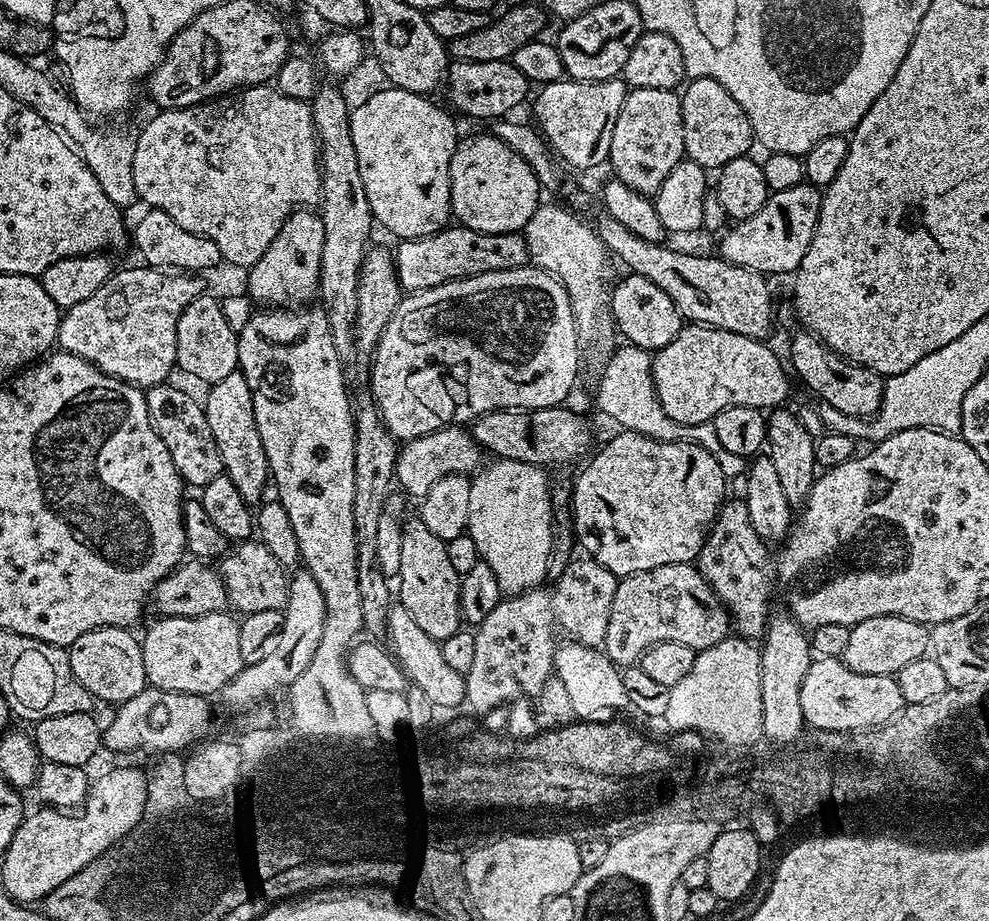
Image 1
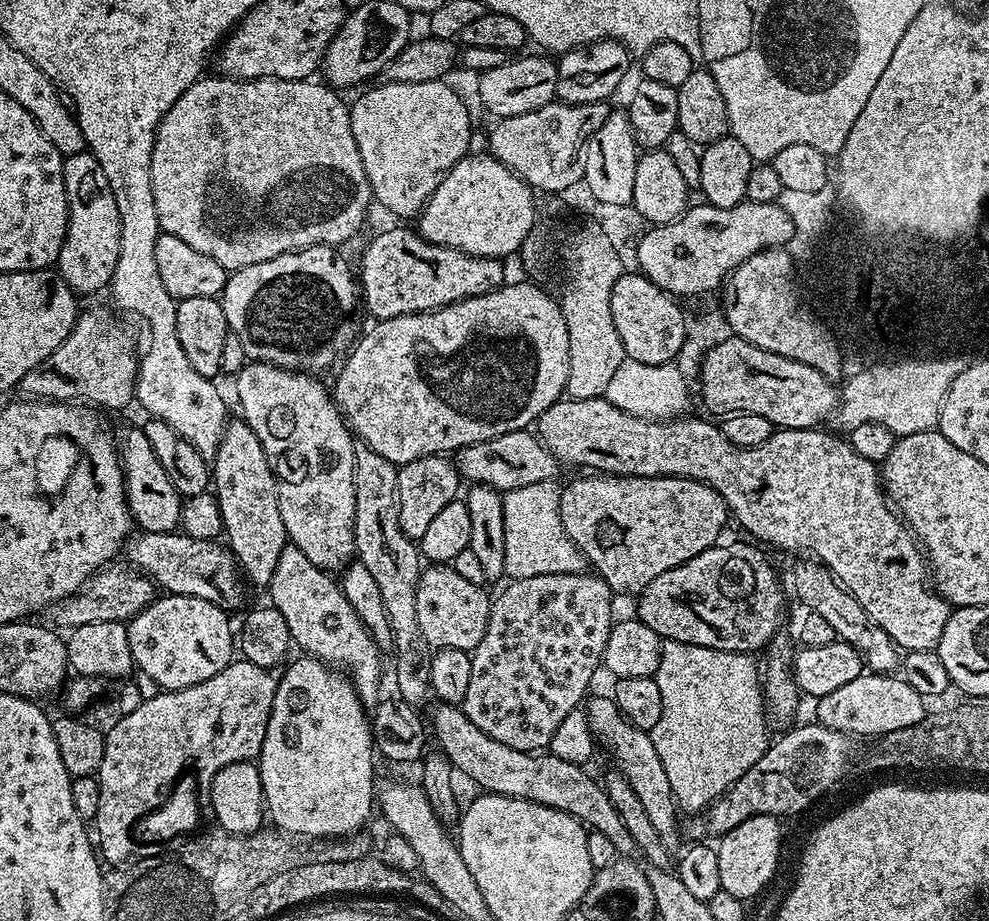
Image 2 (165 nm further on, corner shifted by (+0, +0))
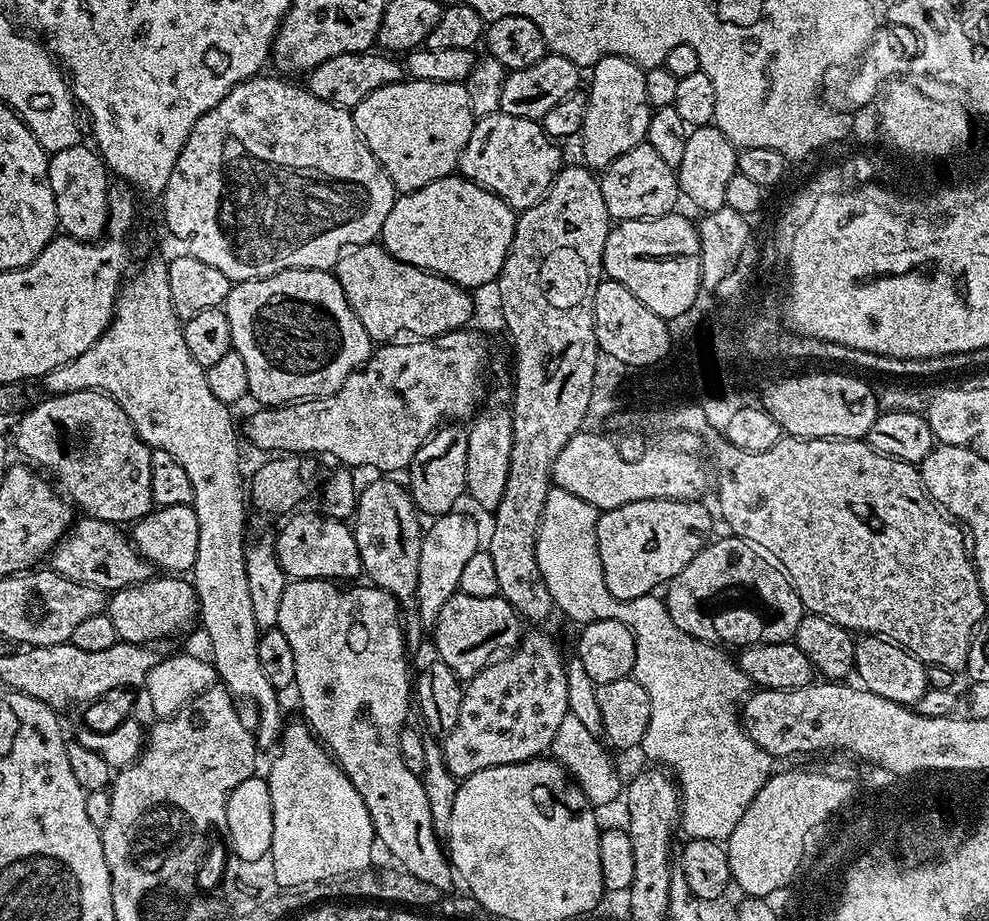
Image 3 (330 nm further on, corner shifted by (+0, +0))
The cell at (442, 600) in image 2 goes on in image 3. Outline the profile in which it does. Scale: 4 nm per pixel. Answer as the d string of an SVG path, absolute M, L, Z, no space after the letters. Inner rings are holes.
M458 590L448 599L446 606L442 606L431 629L430 640L432 636L438 659L446 662L446 666L450 666L450 670L454 670L461 681L467 682L505 650L511 650L520 643L520 624L522 625L521 617L503 596L474 598L474 594Z

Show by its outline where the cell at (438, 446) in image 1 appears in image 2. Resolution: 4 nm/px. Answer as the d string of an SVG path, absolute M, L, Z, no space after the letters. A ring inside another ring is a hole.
M528 430L502 434L486 442L474 442L455 453L454 463L457 472L469 485L487 484L501 494L530 486L534 482L556 480L558 476L558 461L554 454L550 454L544 443Z

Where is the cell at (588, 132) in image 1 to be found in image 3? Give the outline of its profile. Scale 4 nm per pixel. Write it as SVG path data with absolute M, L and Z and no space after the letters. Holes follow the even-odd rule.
M498 111L493 116L482 116L477 119L470 134L470 142L466 142L460 155L458 172L467 180L474 181L478 186L482 186L493 192L498 198L502 198L513 210L523 210L537 204L556 181L556 176L562 167L559 146L561 145L555 139L544 132L541 121L518 118Z

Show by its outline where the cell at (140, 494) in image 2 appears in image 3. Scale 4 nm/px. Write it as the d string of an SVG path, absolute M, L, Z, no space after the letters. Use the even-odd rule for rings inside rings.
M67 392L44 398L21 418L14 448L29 465L48 468L55 487L85 517L128 526L154 507L150 494L152 449L142 443L122 406L104 392Z

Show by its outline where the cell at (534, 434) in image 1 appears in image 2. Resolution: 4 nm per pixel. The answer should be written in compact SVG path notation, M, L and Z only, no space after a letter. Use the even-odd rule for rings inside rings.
M594 397L586 398L585 400L561 398L550 405L541 414L540 419L535 421L534 432L561 465L577 464L580 470L591 470L596 474L611 474L613 476L684 476L687 480L700 480L703 484L710 485L723 498L724 505L728 507L731 519L733 521L737 520L753 536L749 536L753 541L759 542L761 545L773 544L774 547L781 548L784 552L811 554L821 564L828 567L832 575L840 581L843 588L850 594L854 594L854 598L858 598L858 602L864 607L870 619L878 626L882 626L882 630L886 630L886 634L890 634L890 638L896 643L897 648L908 652L917 652L918 650L932 650L939 645L942 634L946 630L946 622L950 615L950 605L936 591L933 581L930 579L930 565L925 553L922 551L916 537L912 535L912 529L894 511L893 505L885 493L881 473L873 461L862 458L862 454L858 454L852 449L843 435L831 436L828 432L820 432L824 430L819 427L782 428L773 431L772 436L766 438L766 442L762 442L762 446L739 448L734 446L734 442L730 442L721 434L719 427L715 423L711 424L708 420L699 420L698 417L690 415L684 414L677 419L670 420L643 420L640 417L628 414L624 410L620 410L605 398Z

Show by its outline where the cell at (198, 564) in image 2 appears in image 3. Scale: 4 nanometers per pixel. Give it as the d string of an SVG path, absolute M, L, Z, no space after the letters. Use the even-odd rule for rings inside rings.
M77 519L52 549L51 560L51 571L74 582L100 588L106 594L128 588L131 584L141 584L154 576L154 565L136 549L125 529L105 520Z

